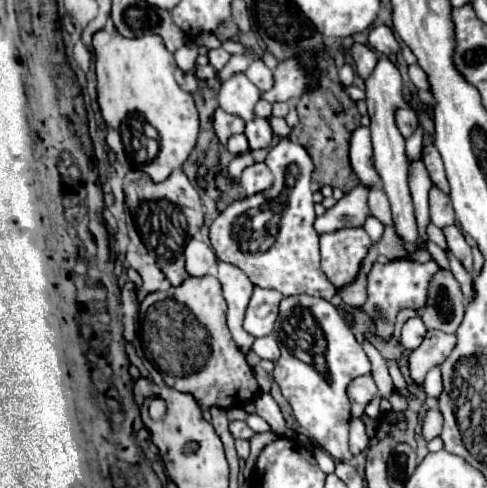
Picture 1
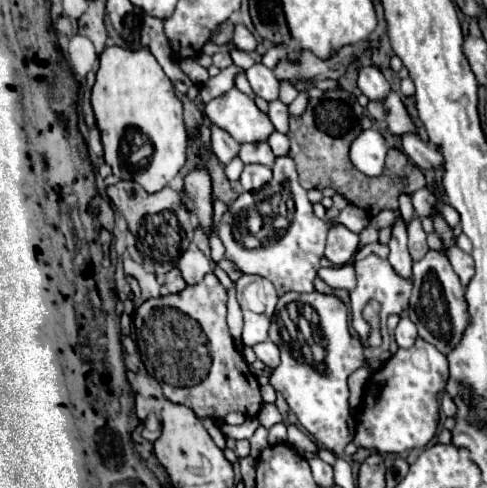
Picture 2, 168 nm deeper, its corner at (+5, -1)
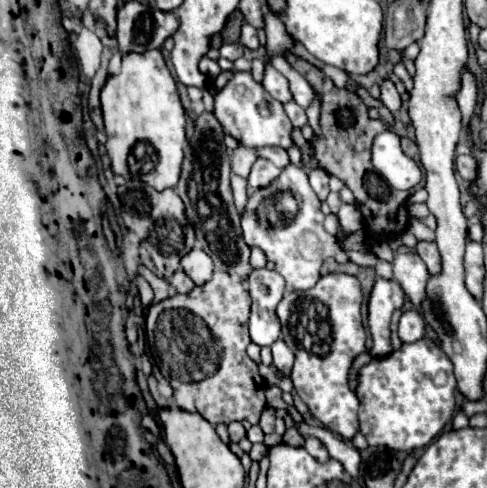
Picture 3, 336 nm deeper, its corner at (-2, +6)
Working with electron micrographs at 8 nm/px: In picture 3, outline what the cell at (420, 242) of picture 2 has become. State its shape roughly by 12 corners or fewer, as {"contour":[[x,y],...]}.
{"contour":[[418,240],[416,252],[430,274],[440,272],[440,252],[434,242]]}

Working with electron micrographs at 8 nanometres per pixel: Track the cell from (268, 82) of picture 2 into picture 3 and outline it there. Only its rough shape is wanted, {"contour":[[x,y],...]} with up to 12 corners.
{"contour":[[270,64],[262,86],[280,102],[292,100],[288,80]]}

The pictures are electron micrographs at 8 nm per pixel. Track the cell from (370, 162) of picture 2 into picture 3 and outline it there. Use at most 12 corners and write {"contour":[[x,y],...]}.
{"contour":[[400,136],[374,138],[372,164],[396,190],[422,180],[418,164],[402,152]]}

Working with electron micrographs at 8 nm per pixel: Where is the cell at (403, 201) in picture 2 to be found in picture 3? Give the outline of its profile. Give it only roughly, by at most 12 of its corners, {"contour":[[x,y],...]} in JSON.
{"contour":[[410,218],[408,232],[418,240],[434,240],[434,232],[422,220]]}

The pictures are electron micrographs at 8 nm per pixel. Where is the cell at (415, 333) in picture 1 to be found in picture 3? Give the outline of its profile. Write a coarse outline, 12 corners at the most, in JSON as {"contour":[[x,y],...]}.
{"contour":[[416,310],[400,318],[402,342],[416,342],[426,336],[426,326]]}

